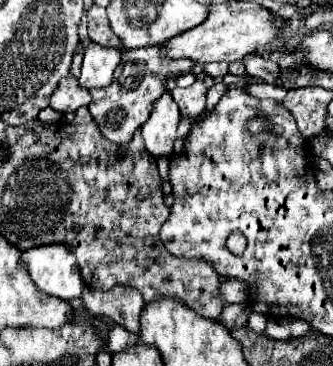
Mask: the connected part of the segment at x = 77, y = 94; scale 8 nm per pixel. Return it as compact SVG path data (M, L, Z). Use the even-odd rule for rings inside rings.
M70 73L70 77L62 77L60 87L56 87L56 93L50 97L50 107L66 113L66 111L76 111L82 105L90 103L90 93L78 85L78 79Z

